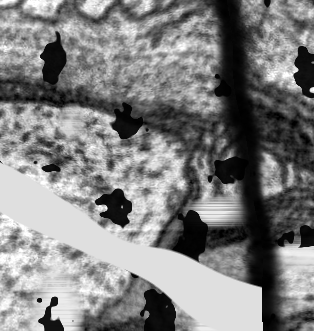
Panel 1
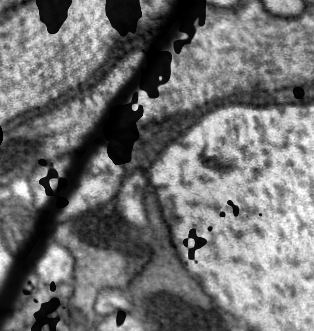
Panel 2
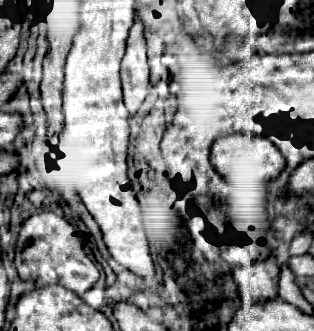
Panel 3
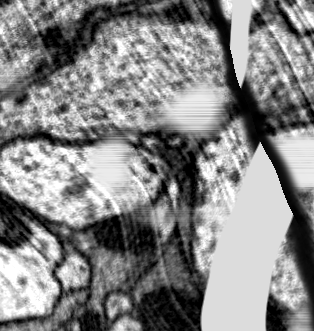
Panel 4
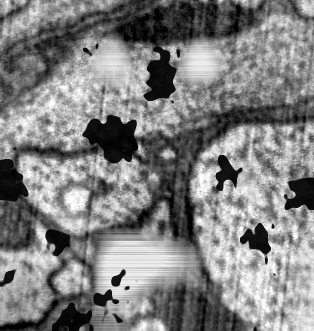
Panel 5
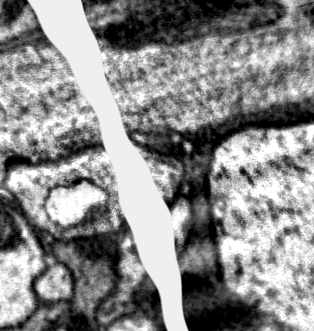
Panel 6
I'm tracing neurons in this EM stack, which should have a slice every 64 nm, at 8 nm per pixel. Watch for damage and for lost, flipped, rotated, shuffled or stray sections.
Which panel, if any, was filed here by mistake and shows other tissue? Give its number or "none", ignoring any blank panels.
3

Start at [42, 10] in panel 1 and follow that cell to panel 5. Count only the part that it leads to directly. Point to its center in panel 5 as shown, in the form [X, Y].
[310, 4]

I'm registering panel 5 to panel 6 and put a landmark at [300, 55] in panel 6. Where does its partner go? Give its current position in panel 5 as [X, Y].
[282, 62]

